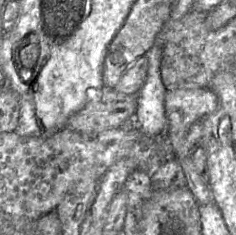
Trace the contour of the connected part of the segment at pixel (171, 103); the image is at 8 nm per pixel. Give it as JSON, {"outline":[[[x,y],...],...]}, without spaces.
{"outline":[[[209,87],[193,89],[167,90],[165,95],[165,112],[167,117],[167,136],[174,150],[174,157],[181,164],[187,179],[187,187],[195,197],[199,205],[213,202],[211,190],[206,178],[198,173],[193,159],[192,151],[187,147],[185,137],[192,124],[201,122],[209,114],[215,112],[219,107],[219,97]]]}

